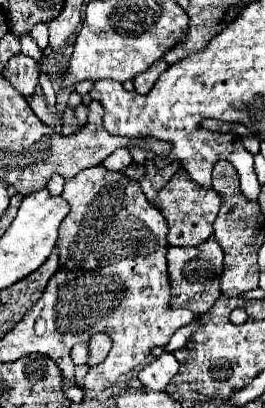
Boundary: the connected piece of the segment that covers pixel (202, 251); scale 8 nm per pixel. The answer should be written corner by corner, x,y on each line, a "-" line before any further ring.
207,239
199,247
169,247
167,249
169,265
169,283
171,283
171,301
169,307
183,307
195,315
207,313
219,299
219,275
223,269
223,251
215,239

